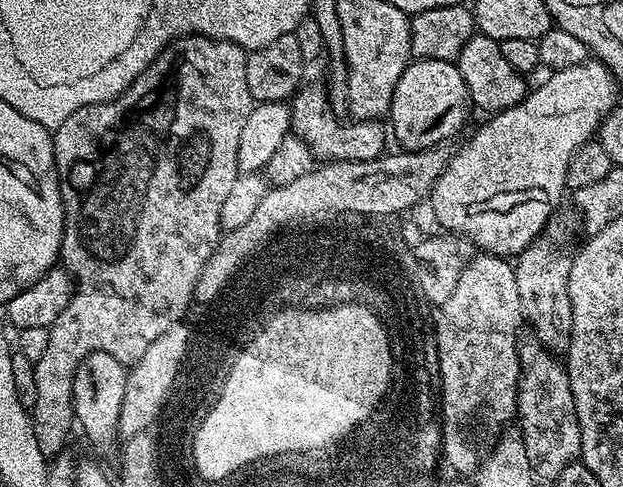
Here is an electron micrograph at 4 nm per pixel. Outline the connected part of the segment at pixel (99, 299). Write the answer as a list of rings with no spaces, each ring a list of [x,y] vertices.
[[[191,35],[188,37],[178,37],[171,45],[167,45],[166,49],[158,56],[153,63],[149,65],[142,74],[131,83],[127,89],[110,101],[104,103],[96,103],[88,107],[80,107],[80,111],[72,111],[72,115],[68,115],[68,119],[64,119],[64,123],[60,123],[60,127],[53,130],[54,138],[54,158],[56,159],[56,171],[58,172],[58,182],[60,183],[60,195],[62,196],[62,206],[64,207],[64,235],[62,236],[62,252],[60,254],[61,268],[65,269],[71,277],[74,278],[74,294],[68,303],[68,307],[64,307],[64,311],[60,311],[60,315],[50,325],[48,335],[48,348],[44,351],[44,355],[40,355],[40,359],[34,362],[34,370],[36,371],[36,407],[32,411],[32,420],[34,423],[34,434],[36,435],[36,443],[40,443],[40,451],[48,459],[54,459],[59,456],[58,453],[66,445],[66,440],[70,437],[70,421],[72,425],[72,402],[74,400],[74,380],[76,379],[76,367],[80,367],[80,363],[88,355],[93,353],[107,353],[112,355],[112,359],[123,363],[135,363],[141,358],[142,353],[146,352],[149,345],[160,338],[163,334],[165,325],[170,325],[170,317],[175,317],[176,309],[180,304],[181,297],[187,293],[189,285],[194,285],[194,261],[203,261],[204,255],[210,253],[207,249],[209,235],[214,228],[215,222],[218,219],[218,204],[221,197],[226,197],[226,189],[228,183],[234,181],[234,164],[238,162],[238,152],[240,151],[240,131],[244,127],[244,123],[248,119],[248,115],[254,110],[256,104],[254,96],[248,91],[248,71],[246,70],[247,50],[241,49],[236,43],[228,43],[227,41],[217,41],[211,37],[200,37]]]

